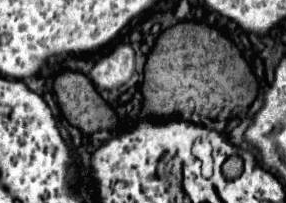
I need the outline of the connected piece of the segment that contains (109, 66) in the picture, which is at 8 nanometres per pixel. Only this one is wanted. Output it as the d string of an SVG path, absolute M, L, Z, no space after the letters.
M129 45L115 47L105 59L97 61L89 77L101 91L111 91L125 85L135 71L135 53Z

